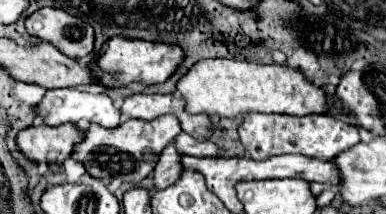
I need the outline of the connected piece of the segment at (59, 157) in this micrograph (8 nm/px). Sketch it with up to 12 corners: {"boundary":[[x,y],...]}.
{"boundary":[[30,126],[16,138],[26,158],[62,164],[84,130]]}

